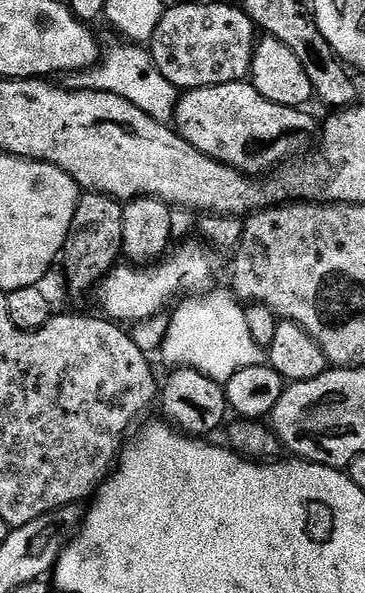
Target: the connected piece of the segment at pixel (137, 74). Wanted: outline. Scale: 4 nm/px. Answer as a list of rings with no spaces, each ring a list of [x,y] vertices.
[[[134,42],[118,43],[122,44],[110,44],[107,48],[105,45],[98,63],[73,77],[73,87],[78,90],[107,92],[116,94],[120,98],[128,98],[128,102],[144,110],[148,118],[156,118],[156,122],[161,124],[170,124],[178,109],[180,89],[160,74],[160,70],[156,68],[156,62],[145,47]]]

